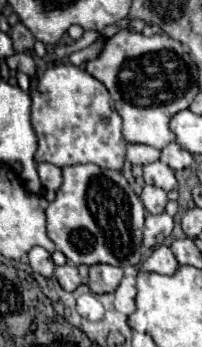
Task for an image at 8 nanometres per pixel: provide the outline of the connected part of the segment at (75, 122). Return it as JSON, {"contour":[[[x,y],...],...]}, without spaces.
{"contour":[[[72,64],[48,66],[38,78],[32,92],[32,126],[38,136],[36,162],[50,162],[58,168],[92,162],[100,168],[120,170],[126,160],[122,118],[112,108],[106,86]]]}

